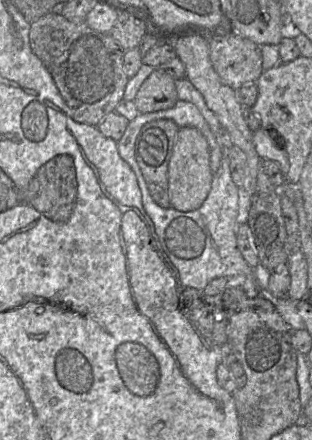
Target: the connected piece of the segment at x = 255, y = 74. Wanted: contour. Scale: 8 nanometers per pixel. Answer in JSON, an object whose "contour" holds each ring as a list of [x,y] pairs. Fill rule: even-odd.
{"contour":[[[236,32],[209,42],[209,57],[223,83],[234,90],[256,83],[263,73],[261,46]]]}

